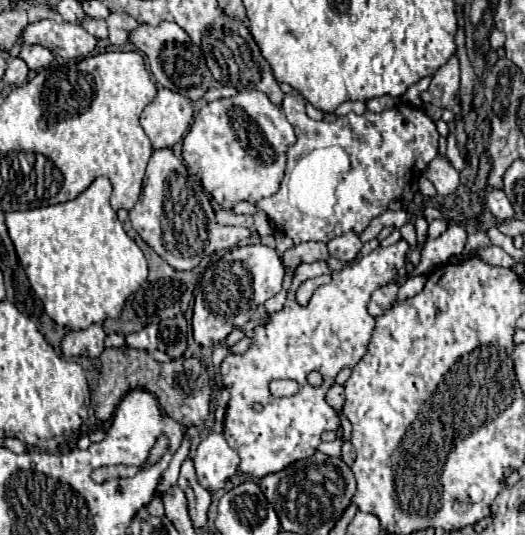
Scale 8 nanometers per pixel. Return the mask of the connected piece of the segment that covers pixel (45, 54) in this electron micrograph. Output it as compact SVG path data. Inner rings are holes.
M24 46L20 58L26 62L30 70L38 70L38 68L46 68L54 60L54 54L42 46Z

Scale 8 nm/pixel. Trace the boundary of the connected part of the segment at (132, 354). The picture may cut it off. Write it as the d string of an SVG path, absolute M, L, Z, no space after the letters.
M120 346L120 348L106 348L100 354L100 362L102 362L102 370L100 370L100 378L98 378L98 390L96 390L96 396L92 402L94 414L98 420L108 422L112 418L118 402L124 398L124 372L126 372L128 388L144 388L144 390L152 392L158 398L164 412L170 418L174 418L178 424L188 426L188 428L198 426L208 416L208 400L210 400L212 388L210 388L208 372L200 364L200 360L180 358L180 360L162 364L162 362L156 362L154 358L150 358L150 354L144 350Z

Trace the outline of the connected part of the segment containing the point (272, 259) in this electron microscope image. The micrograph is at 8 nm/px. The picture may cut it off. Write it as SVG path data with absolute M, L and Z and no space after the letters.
M252 244L234 248L224 254L222 260L210 264L202 274L192 316L194 340L200 346L208 348L220 344L234 328L246 324L260 304L264 304L282 288L282 278L284 264L274 248L268 248L264 244Z

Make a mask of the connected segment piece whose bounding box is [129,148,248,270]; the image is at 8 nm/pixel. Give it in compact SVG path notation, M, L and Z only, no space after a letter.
M168 148L152 154L142 196L129 211L129 221L140 238L174 270L192 270L206 254L220 248L232 248L248 236L248 230L244 228L222 228L216 222L208 196L188 176L186 166Z

